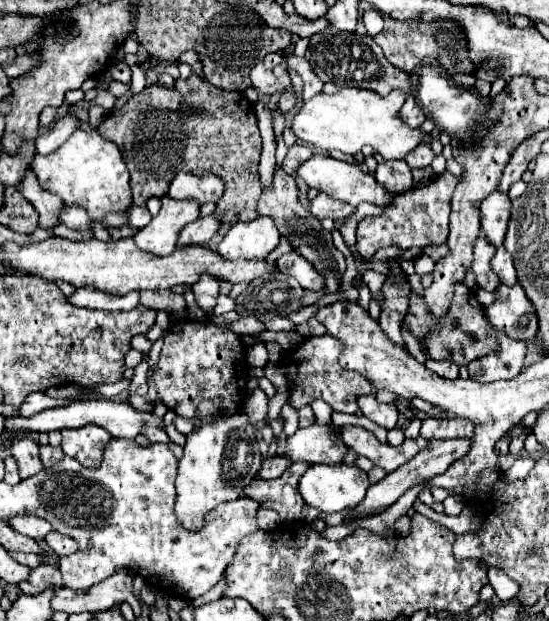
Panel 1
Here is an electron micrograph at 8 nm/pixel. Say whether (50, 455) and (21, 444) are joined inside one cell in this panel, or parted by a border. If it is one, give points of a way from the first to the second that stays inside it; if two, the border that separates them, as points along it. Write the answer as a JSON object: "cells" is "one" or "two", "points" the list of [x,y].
{"cells":"two","points":[[39,446],[40,459],[41,462],[44,464],[45,468]]}

